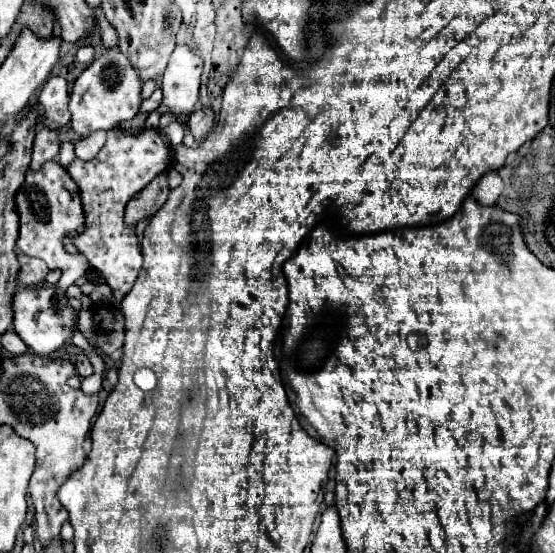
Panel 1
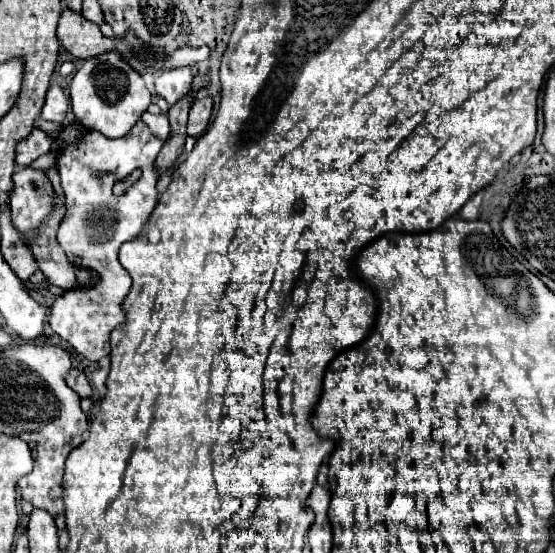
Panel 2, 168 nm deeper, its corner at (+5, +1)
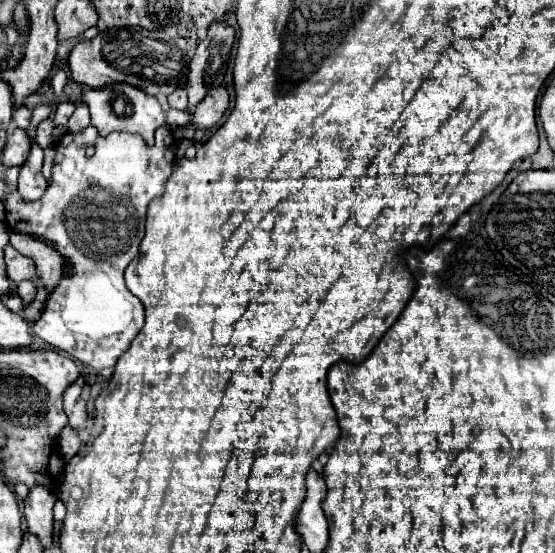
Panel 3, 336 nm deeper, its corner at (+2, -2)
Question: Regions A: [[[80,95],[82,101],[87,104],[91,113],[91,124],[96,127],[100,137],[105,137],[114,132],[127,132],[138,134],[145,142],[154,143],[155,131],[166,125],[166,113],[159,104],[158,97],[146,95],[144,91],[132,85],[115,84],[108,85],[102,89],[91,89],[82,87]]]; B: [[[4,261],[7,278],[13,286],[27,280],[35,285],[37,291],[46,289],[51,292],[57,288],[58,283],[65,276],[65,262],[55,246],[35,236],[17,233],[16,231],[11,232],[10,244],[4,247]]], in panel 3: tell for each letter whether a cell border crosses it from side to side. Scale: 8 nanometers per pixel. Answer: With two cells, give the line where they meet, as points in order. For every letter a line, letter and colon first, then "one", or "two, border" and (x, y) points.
A: one
B: two, border (9, 244), (33, 261), (36, 273), (46, 288)

